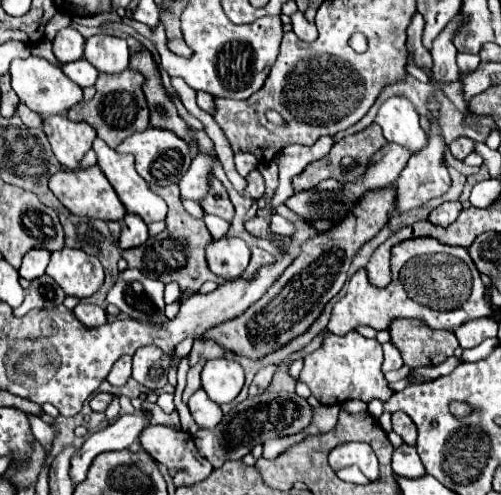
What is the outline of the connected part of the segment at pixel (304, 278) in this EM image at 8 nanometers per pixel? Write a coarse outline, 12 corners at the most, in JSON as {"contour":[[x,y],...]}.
{"contour":[[395,187],[315,235],[243,315],[201,337],[257,359],[307,331]]}

